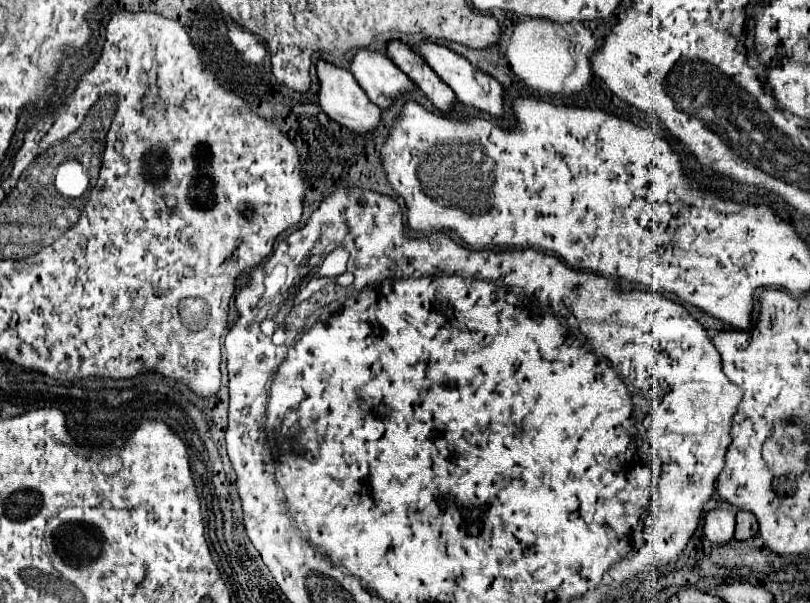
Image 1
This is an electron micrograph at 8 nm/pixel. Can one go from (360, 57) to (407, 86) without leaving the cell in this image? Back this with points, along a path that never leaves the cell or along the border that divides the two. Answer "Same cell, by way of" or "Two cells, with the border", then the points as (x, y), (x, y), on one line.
Same cell, by way of (384, 80)

